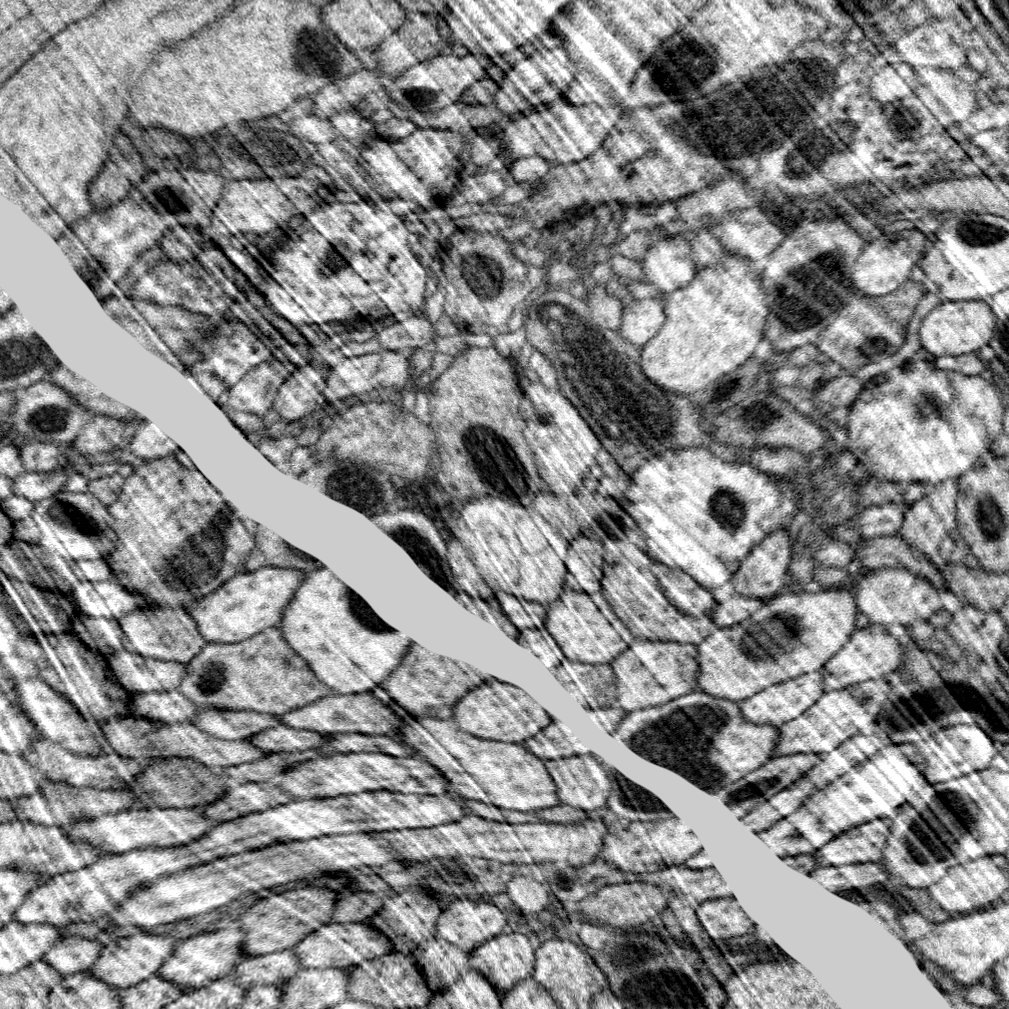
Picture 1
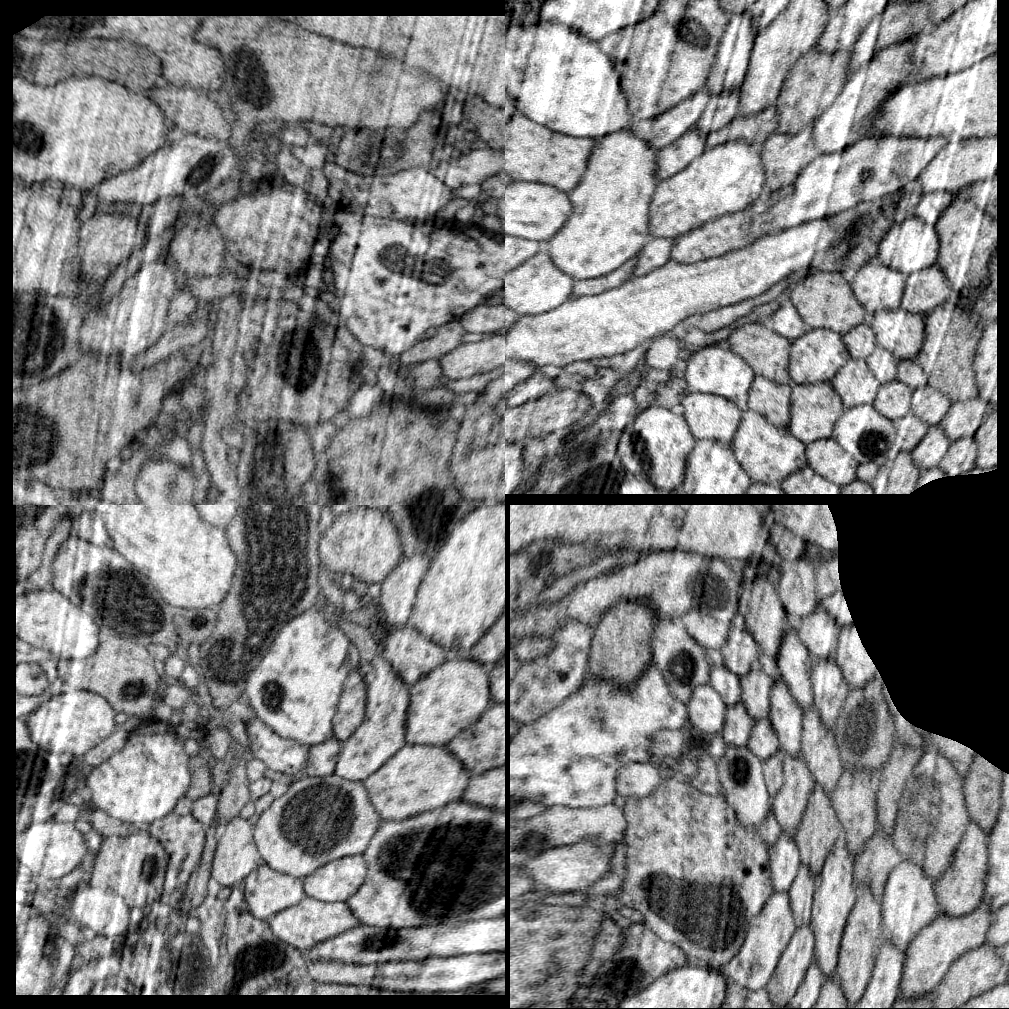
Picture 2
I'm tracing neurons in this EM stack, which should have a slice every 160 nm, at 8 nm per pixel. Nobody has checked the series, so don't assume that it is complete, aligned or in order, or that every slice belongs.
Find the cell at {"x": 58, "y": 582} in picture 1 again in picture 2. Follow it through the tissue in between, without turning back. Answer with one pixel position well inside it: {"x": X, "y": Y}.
{"x": 788, "y": 809}

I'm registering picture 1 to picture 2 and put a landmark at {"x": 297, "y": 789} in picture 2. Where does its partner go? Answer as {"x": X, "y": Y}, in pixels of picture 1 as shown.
{"x": 775, "y": 600}

